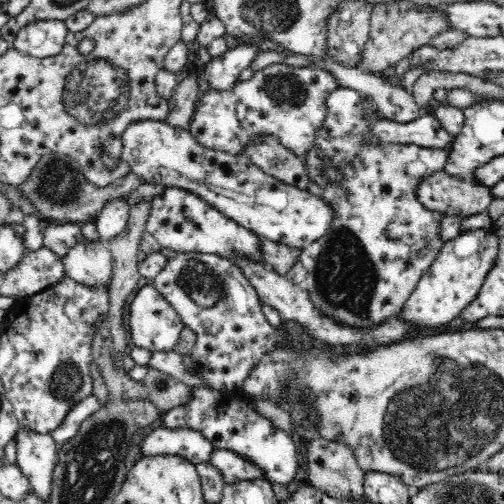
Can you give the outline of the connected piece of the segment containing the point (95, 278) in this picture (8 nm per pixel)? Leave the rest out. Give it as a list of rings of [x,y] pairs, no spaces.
[[[82,241],[63,258],[66,277],[94,289],[108,289],[113,276],[113,260],[105,242]]]

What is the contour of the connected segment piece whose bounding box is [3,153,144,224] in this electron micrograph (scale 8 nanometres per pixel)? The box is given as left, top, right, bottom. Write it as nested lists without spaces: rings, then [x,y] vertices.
[[[52,153],[42,156],[40,161],[36,162],[36,166],[32,168],[32,172],[20,182],[19,186],[7,183],[3,183],[3,185],[11,185],[13,188],[19,189],[21,197],[29,200],[35,215],[55,219],[57,222],[81,224],[93,220],[100,212],[100,208],[104,206],[104,202],[109,202],[112,198],[120,198],[120,196],[122,198],[130,196],[142,183],[144,183],[143,178],[130,171],[111,185],[94,186],[82,174],[78,161],[66,154]]]

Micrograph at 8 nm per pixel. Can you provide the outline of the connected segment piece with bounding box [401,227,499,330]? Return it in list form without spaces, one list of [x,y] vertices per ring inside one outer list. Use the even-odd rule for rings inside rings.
[[[492,228],[461,231],[456,238],[446,241],[440,247],[430,269],[420,277],[416,288],[408,296],[401,317],[417,324],[419,330],[432,330],[448,324],[476,298],[487,274],[496,264],[498,253],[499,240]]]

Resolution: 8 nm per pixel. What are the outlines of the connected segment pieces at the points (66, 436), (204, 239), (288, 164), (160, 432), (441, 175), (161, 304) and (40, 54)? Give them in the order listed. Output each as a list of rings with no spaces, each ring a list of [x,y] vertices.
[[[93,394],[86,396],[82,401],[72,406],[68,410],[68,414],[64,416],[64,420],[54,430],[50,430],[49,434],[54,439],[56,446],[59,447],[64,442],[68,442],[70,438],[76,436],[82,422],[96,412],[98,408],[100,408],[100,401]]]
[[[166,187],[163,192],[159,195],[156,195],[151,200],[151,211],[145,226],[145,231],[149,232],[157,241],[158,244],[163,246],[164,248],[170,248],[170,250],[174,250],[174,252],[179,253],[202,253],[202,254],[216,254],[220,255],[238,266],[239,262],[244,259],[244,261],[254,261],[255,264],[265,264],[263,262],[263,256],[261,256],[261,240],[262,237],[258,236],[256,233],[244,228],[241,224],[238,224],[236,221],[224,216],[217,208],[214,208],[211,204],[208,204],[204,199],[200,198],[197,194],[190,192],[189,190],[184,190],[178,187]]]
[[[262,138],[246,150],[247,157],[266,174],[296,188],[307,190],[309,183],[305,159],[296,157],[274,138]]]
[[[161,426],[151,431],[141,442],[143,454],[175,454],[194,465],[205,463],[216,450],[201,432],[189,428],[166,428]]]
[[[444,170],[424,176],[414,188],[414,195],[430,210],[459,214],[464,218],[486,213],[493,198],[490,187],[472,181],[458,181]]]
[[[151,281],[142,282],[133,297],[134,300],[130,302],[130,310],[128,310],[130,312],[128,326],[130,326],[130,338],[132,338],[135,346],[152,352],[173,350],[176,342],[178,342],[182,328],[185,327],[180,315],[158,293]]]
[[[64,21],[32,22],[18,32],[12,46],[20,53],[35,58],[49,58],[60,54],[64,49],[68,34],[69,31]]]

